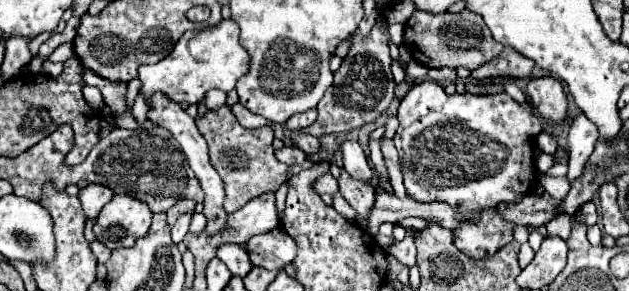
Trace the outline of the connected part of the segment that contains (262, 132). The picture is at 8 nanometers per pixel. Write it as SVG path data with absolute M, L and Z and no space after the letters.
M228 105L198 115L196 125L204 135L204 139L208 141L210 163L224 181L228 213L234 213L236 209L244 207L252 197L264 191L276 191L288 177L296 175L302 169L302 165L286 165L274 157L274 147L272 147L274 131L270 127L256 127L256 129L242 127Z

